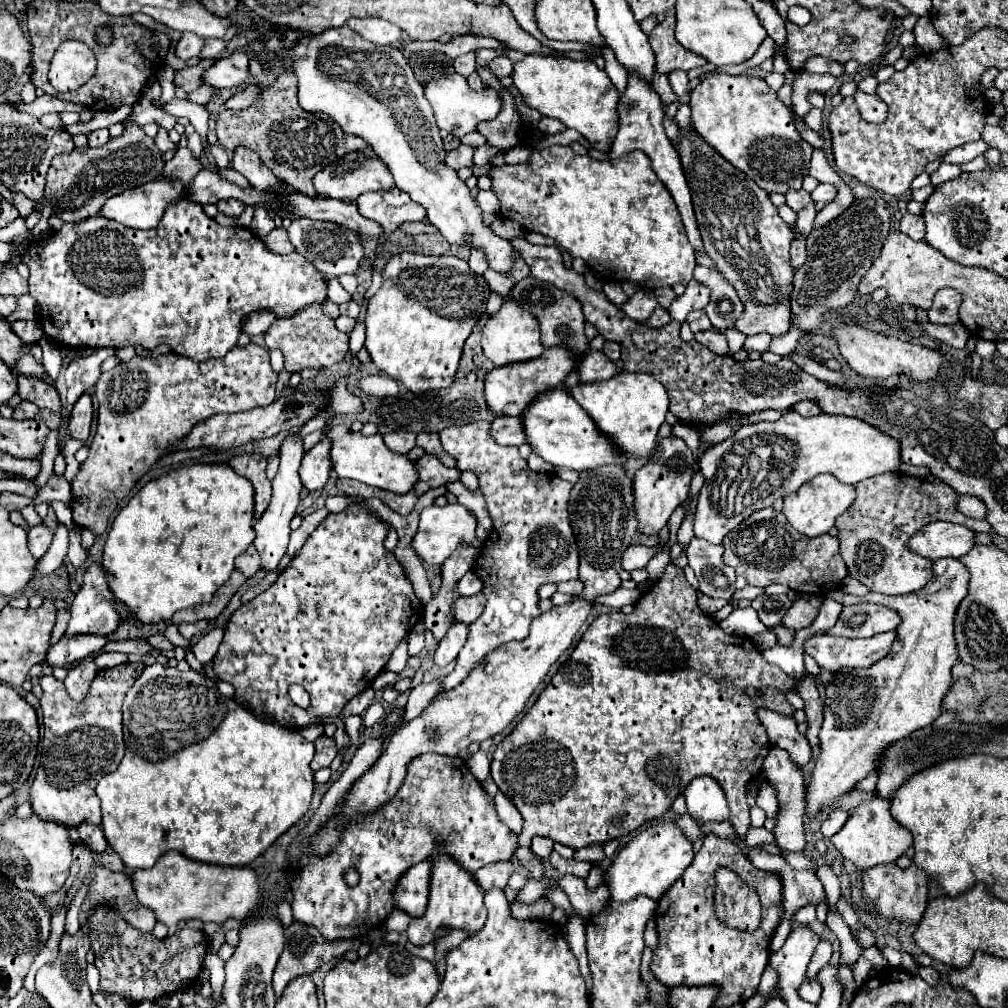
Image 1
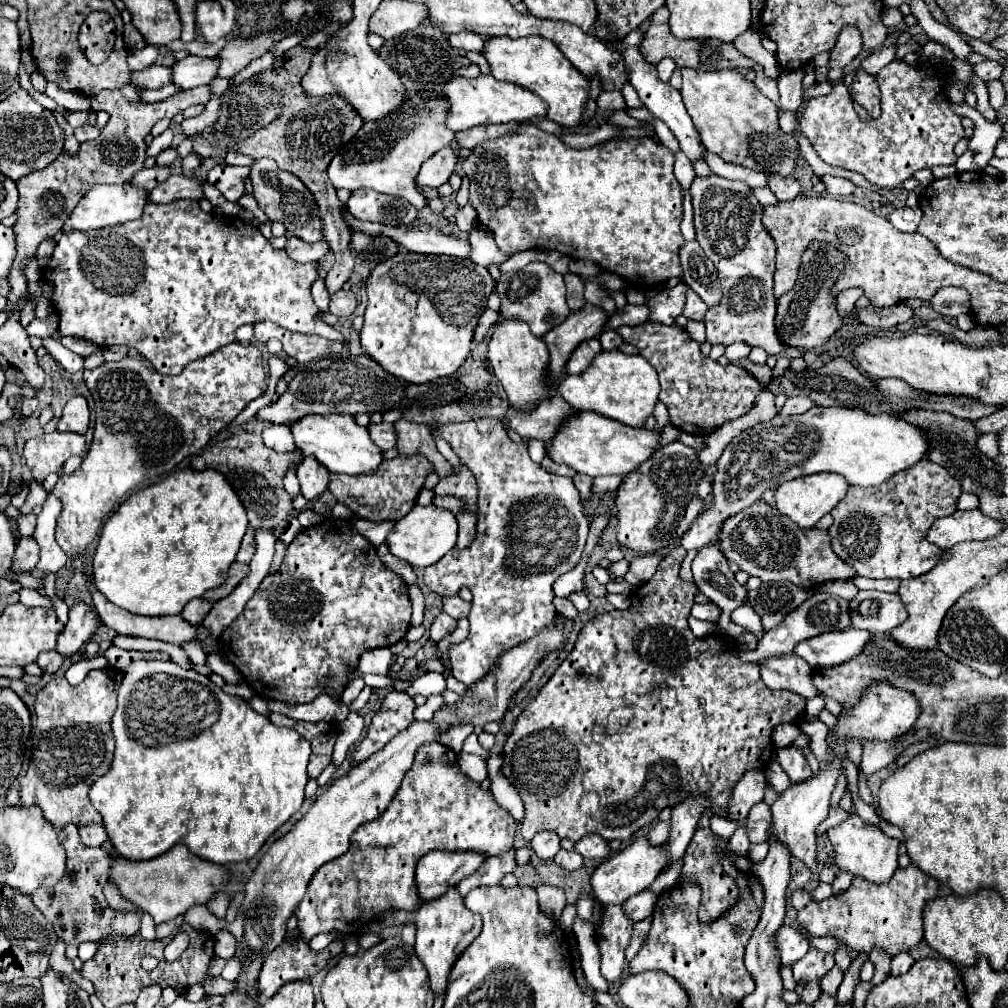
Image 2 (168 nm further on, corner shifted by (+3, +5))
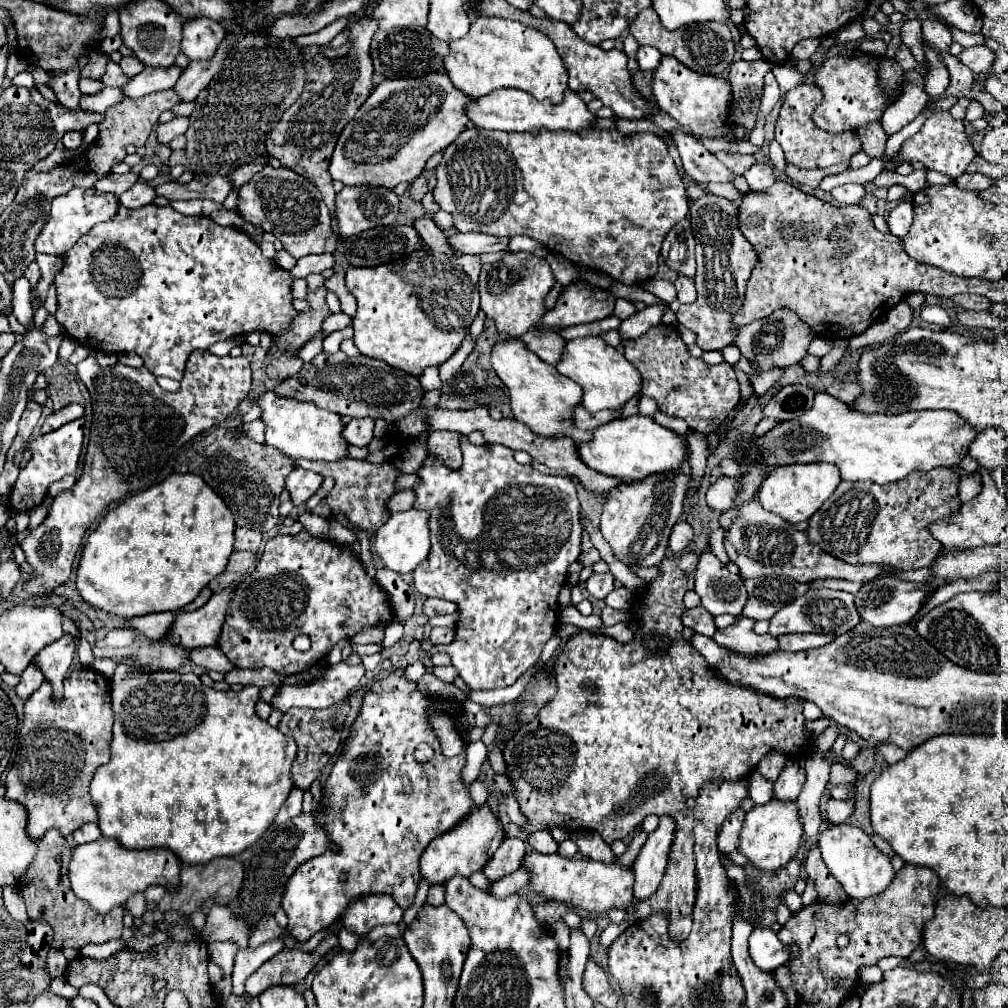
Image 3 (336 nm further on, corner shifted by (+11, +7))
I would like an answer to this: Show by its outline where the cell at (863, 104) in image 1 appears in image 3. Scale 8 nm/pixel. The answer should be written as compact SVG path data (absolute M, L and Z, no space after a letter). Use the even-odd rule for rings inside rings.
M860 54L856 58L828 58L814 74L814 84L822 90L822 102L812 112L812 120L820 130L830 134L840 134L844 130L858 130L870 122L882 118L884 110L892 104L892 98L886 96L880 86L878 68L882 58L876 54Z

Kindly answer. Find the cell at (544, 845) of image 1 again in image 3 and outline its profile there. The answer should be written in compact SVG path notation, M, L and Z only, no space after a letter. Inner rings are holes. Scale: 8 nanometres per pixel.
M538 830L534 834L530 834L528 838L528 844L532 850L536 852L542 852L542 854L552 854L558 850L558 844L554 842L554 838L550 836L548 830Z

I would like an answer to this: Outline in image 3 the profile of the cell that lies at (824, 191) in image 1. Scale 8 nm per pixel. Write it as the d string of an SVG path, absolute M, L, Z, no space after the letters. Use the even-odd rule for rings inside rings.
M842 184L832 190L832 198L838 200L840 204L848 204L848 206L858 206L860 200L864 198L864 194L866 194L866 190L860 184Z

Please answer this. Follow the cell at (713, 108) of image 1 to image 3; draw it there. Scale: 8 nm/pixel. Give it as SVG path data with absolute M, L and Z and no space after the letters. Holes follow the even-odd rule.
M664 54L660 60L660 68L656 72L652 72L652 94L662 112L670 114L674 120L688 126L698 136L714 136L714 138L726 138L726 140L744 138L742 128L732 130L730 126L726 126L728 104L732 98L728 80L710 76L710 74L698 74L698 72L686 68L676 58Z

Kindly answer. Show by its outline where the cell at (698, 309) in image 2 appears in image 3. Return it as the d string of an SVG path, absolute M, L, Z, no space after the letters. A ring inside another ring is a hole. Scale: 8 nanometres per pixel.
M678 274L674 286L676 286L676 292L678 292L678 300L682 304L696 300L696 288L694 288L694 280L692 278L688 278L684 274Z

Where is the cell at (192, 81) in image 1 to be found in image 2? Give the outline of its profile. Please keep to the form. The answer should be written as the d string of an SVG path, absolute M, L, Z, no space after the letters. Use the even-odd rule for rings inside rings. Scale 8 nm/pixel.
M152 64L150 68L142 72L132 72L132 84L140 84L144 88L162 88L166 84L172 84L172 66Z

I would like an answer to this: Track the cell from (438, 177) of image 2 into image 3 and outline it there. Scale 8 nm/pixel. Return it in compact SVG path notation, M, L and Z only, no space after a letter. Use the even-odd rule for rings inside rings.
M418 176L412 184L410 184L410 198L414 202L420 202L424 198L424 194L428 192L428 186L426 186L426 178L424 176Z

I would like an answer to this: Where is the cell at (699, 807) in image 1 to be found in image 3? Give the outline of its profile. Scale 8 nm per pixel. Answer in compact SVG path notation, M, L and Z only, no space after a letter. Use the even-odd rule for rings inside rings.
M660 818L660 826L656 832L652 832L644 844L644 848L638 852L634 864L630 866L630 870L634 872L634 896L638 900L646 900L650 898L662 876L664 876L664 868L668 862L668 852L674 840L674 820L672 818Z

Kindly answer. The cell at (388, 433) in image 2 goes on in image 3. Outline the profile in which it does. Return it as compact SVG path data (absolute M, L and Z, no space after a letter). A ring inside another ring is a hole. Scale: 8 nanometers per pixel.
M372 418L350 420L344 426L344 440L352 446L366 448L372 442L372 430L374 430L374 420Z

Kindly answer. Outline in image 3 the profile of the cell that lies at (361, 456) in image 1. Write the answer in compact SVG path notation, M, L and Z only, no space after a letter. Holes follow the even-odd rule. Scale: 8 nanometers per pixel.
M266 392L256 402L262 408L260 420L266 426L266 444L288 454L290 458L306 460L342 460L348 452L348 444L342 438L342 420L330 410L316 408L310 402L300 402L296 398L280 398L274 392Z

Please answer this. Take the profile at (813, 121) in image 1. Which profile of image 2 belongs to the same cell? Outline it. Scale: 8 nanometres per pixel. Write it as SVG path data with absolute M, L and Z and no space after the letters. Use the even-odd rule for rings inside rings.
M804 70L782 72L778 76L778 88L780 88L778 112L794 112L804 106L804 100L802 100L802 78L804 78Z

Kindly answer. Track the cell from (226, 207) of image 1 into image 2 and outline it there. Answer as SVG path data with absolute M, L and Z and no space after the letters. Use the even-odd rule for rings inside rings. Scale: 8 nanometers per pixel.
M216 166L208 172L208 184L218 188L222 196L230 202L238 202L244 196L244 178L248 176L248 166Z

